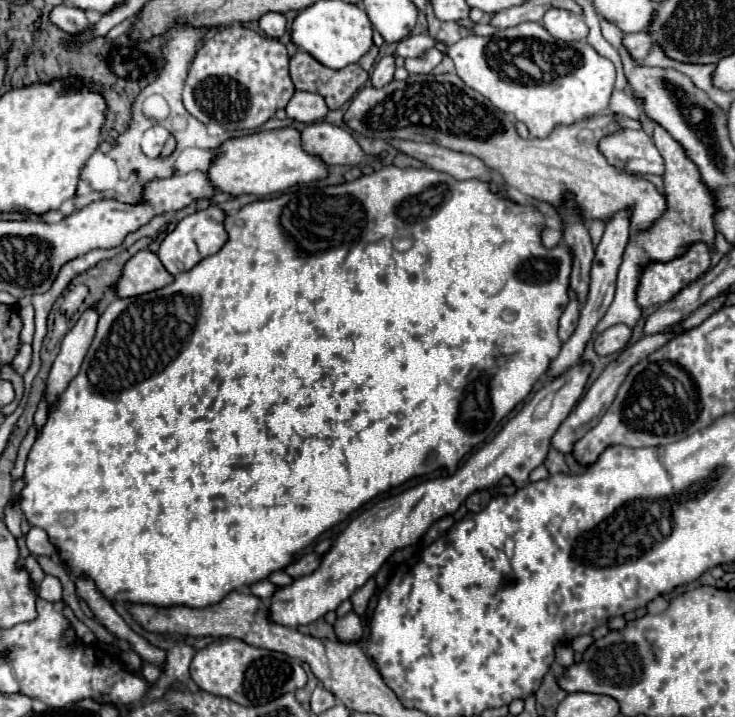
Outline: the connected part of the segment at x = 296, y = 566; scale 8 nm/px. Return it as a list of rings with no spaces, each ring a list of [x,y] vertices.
[[[308,553],[308,555],[304,555],[302,559],[298,559],[298,561],[294,561],[292,565],[288,565],[286,571],[288,571],[294,579],[298,579],[298,577],[304,577],[304,575],[314,573],[314,571],[318,569],[320,561],[322,561],[322,557],[320,557],[318,553]]]

